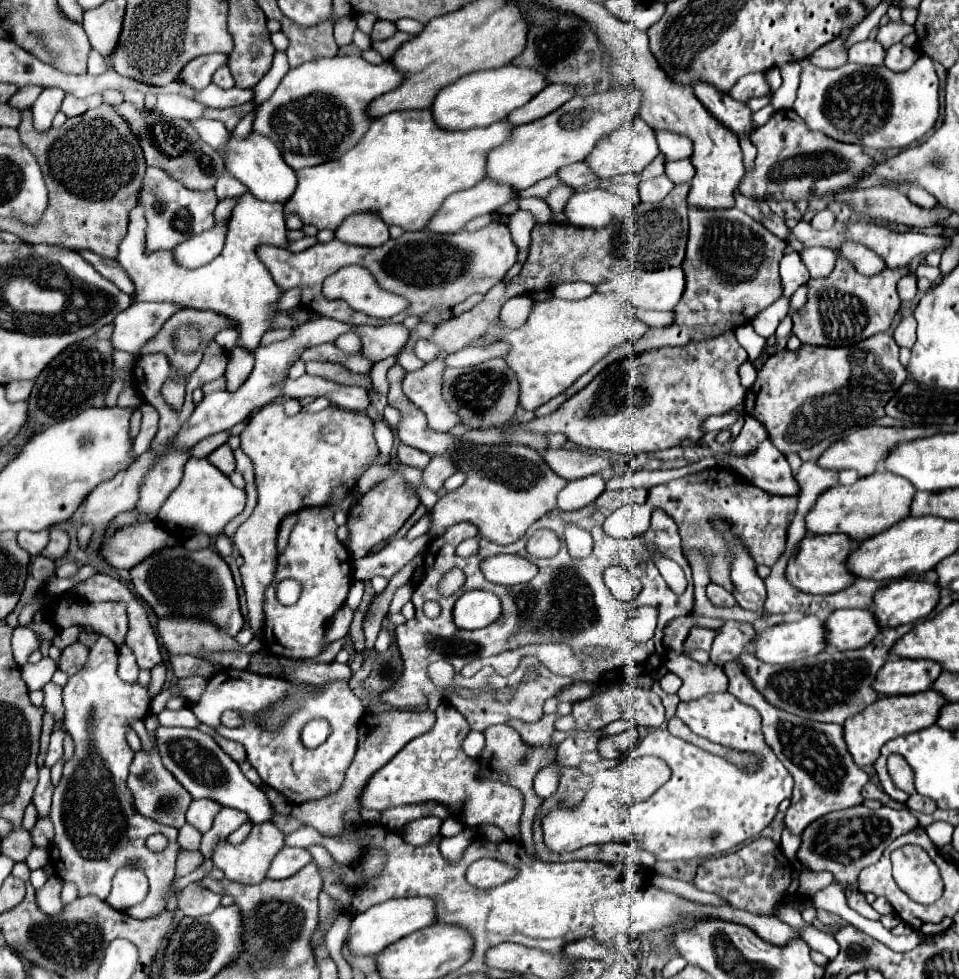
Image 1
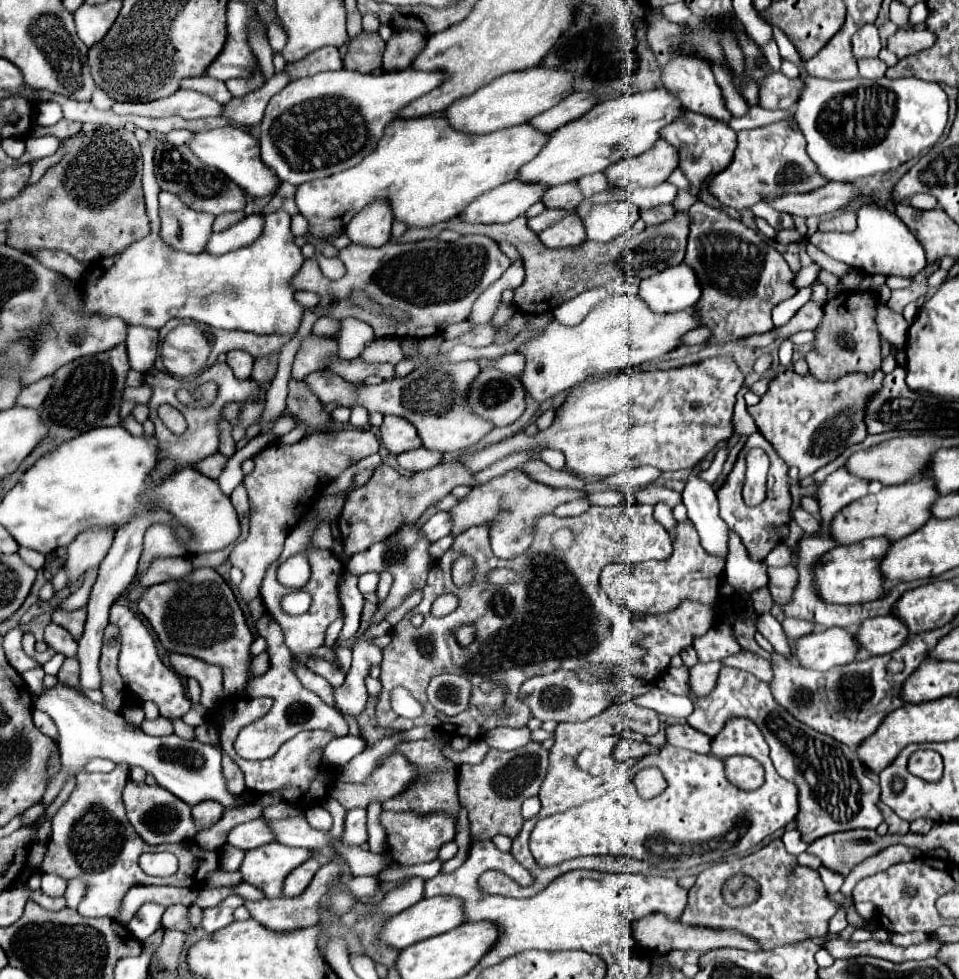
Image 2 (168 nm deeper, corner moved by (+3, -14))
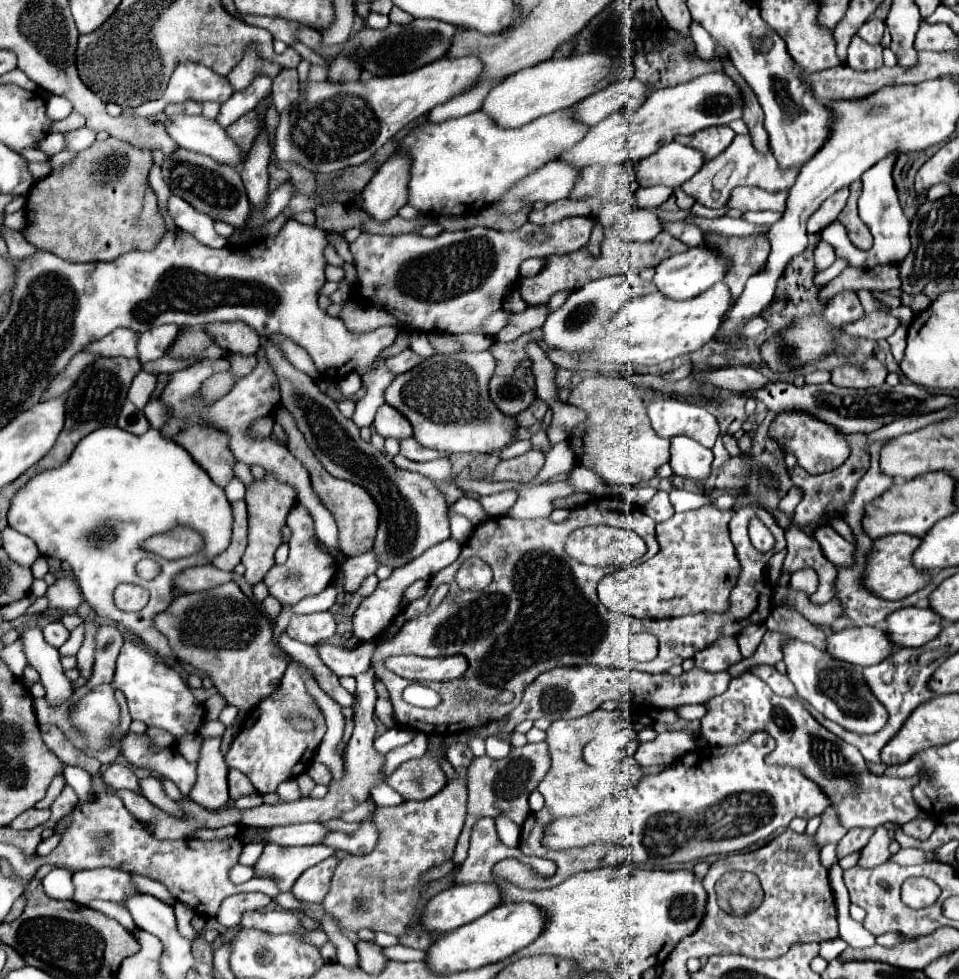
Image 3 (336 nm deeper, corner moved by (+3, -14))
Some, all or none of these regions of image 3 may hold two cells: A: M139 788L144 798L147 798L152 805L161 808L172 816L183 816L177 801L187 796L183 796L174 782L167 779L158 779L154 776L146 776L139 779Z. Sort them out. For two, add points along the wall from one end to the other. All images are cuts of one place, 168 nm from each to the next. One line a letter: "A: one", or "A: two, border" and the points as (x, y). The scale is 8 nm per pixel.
A: two, border (160, 780), (163, 791), (176, 801)

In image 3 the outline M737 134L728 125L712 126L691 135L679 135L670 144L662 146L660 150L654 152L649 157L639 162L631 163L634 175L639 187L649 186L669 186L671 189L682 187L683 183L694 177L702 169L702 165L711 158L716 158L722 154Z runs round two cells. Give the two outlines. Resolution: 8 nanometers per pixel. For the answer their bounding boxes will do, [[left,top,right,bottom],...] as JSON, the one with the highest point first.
[[674,125,737,161],[631,141,706,189]]

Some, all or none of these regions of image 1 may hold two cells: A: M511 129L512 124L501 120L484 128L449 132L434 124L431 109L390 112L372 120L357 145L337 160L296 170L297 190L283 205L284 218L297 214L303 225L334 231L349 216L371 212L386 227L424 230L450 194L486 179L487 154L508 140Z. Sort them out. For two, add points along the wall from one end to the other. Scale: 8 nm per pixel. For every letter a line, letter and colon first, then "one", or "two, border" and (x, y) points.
A: one

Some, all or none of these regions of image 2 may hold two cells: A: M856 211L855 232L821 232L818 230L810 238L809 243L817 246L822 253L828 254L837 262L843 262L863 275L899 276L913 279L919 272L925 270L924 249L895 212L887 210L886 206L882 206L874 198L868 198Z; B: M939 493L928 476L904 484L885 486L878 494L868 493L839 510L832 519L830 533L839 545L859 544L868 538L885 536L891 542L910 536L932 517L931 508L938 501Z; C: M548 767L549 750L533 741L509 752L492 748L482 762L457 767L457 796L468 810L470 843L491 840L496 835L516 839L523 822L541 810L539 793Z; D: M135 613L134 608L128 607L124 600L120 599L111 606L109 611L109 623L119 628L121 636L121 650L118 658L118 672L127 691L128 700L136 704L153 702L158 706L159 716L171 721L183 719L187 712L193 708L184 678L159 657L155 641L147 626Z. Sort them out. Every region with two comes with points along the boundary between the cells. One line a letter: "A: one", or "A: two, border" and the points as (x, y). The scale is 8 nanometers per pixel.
A: one
B: one
C: two, border (538, 795), (528, 797), (520, 806), (521, 815), (525, 819)
D: one

